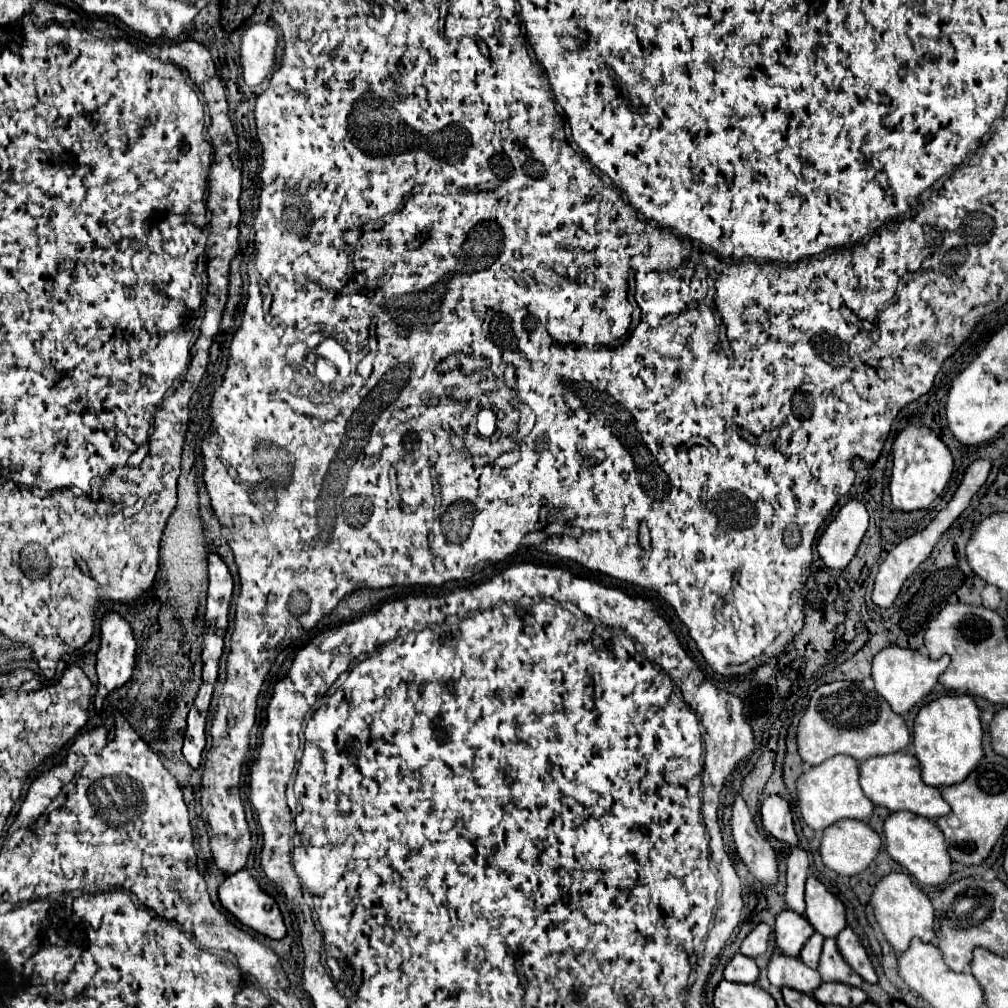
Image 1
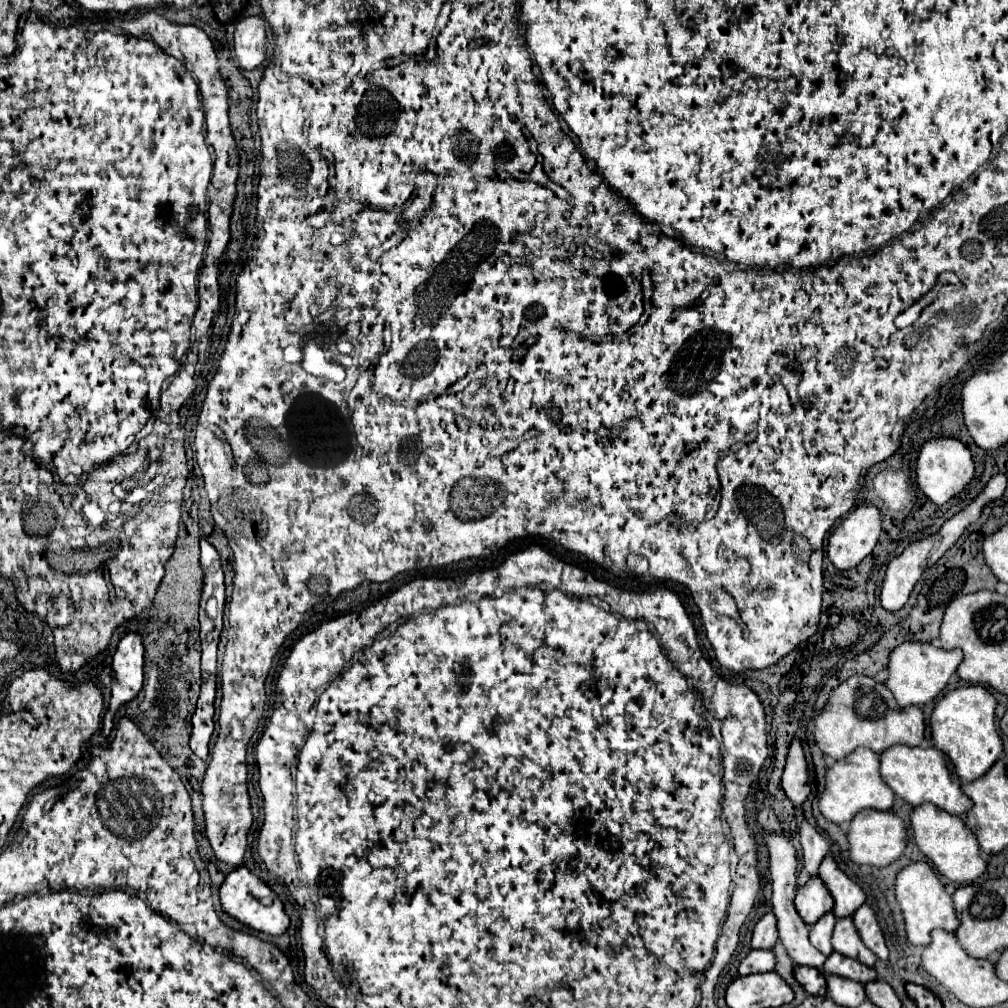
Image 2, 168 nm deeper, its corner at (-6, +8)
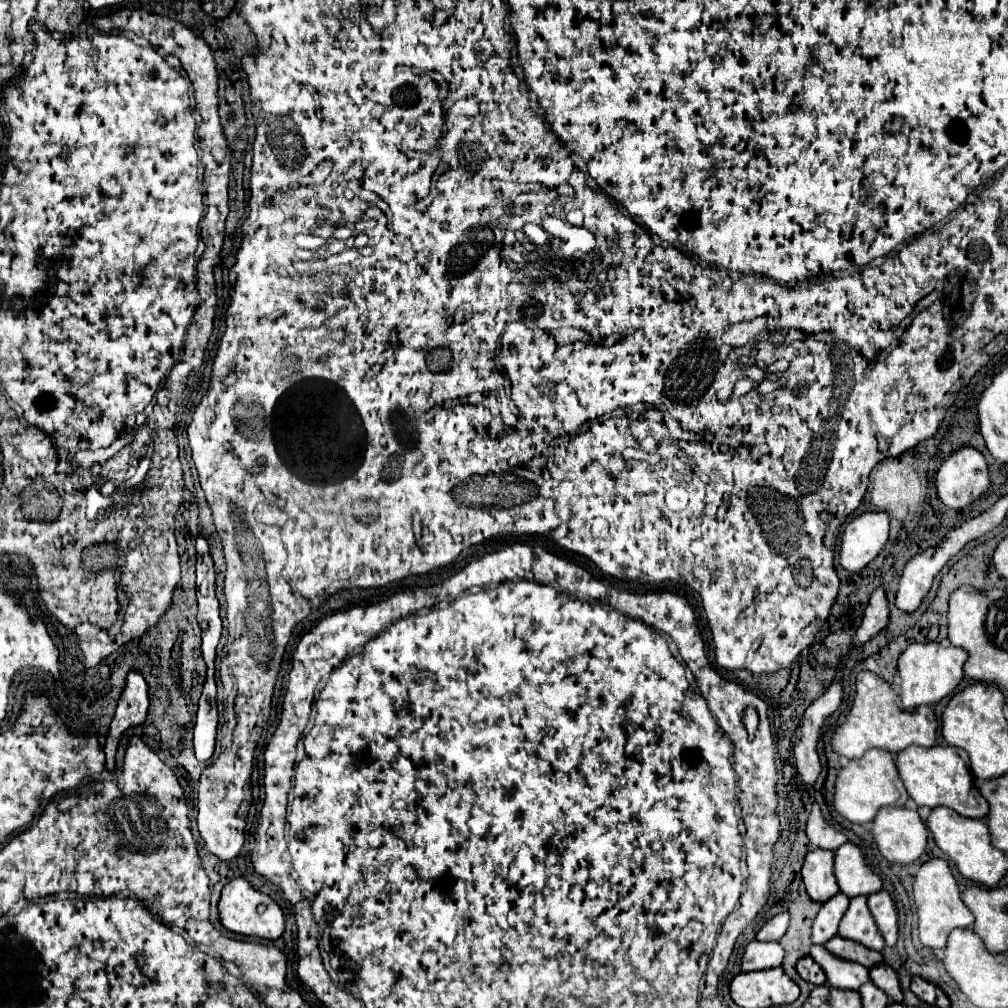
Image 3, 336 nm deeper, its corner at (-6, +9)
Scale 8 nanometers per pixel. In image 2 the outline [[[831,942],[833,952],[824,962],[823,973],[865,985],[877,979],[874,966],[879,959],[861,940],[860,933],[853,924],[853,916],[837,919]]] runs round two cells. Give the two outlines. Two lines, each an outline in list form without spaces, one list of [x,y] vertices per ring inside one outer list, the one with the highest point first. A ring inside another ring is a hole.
[[[853,916],[837,919],[831,942],[833,951],[848,956],[849,959],[856,959],[869,967],[874,967],[879,962],[876,954],[861,940],[860,933],[853,924]]]
[[[835,951],[825,960],[822,971],[825,974],[838,975],[843,979],[851,979],[865,985],[877,979],[877,971],[874,967],[866,966],[856,959],[849,959],[848,956]]]

